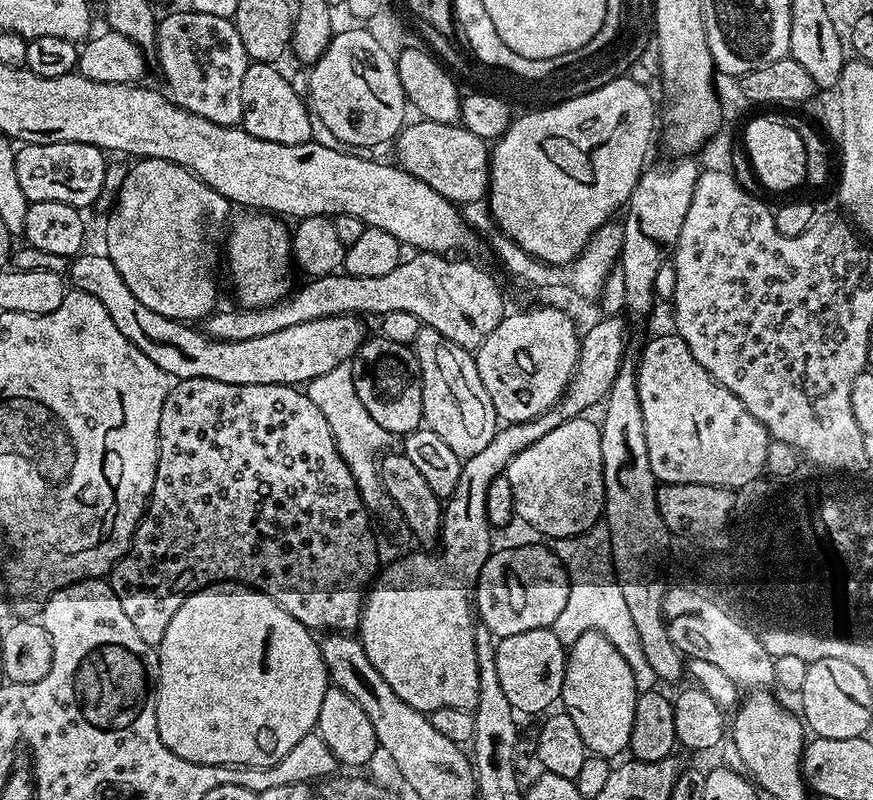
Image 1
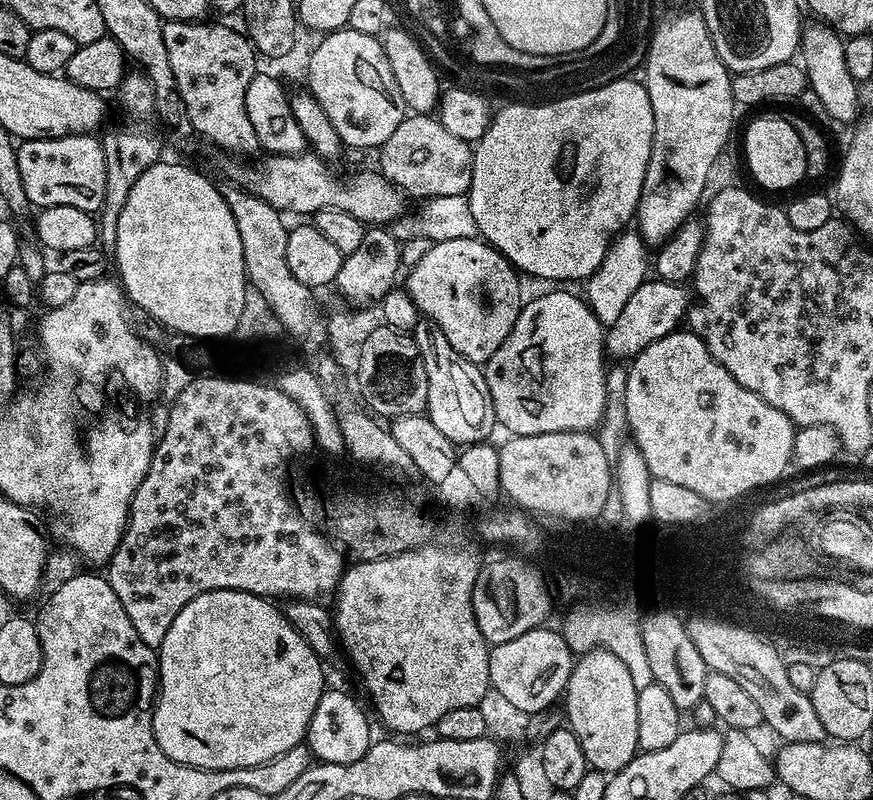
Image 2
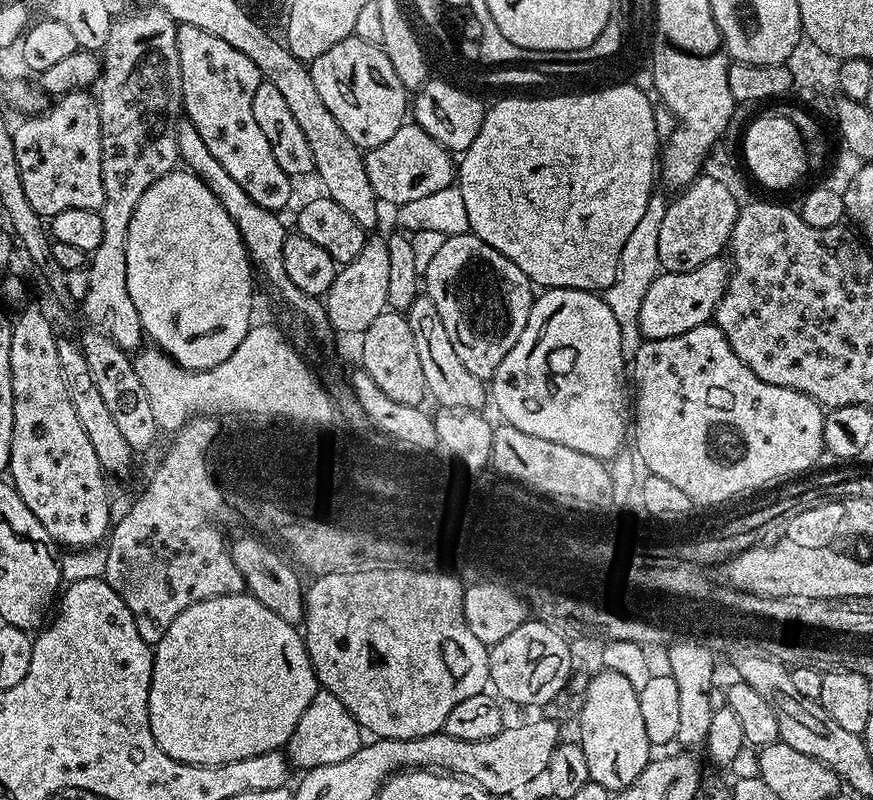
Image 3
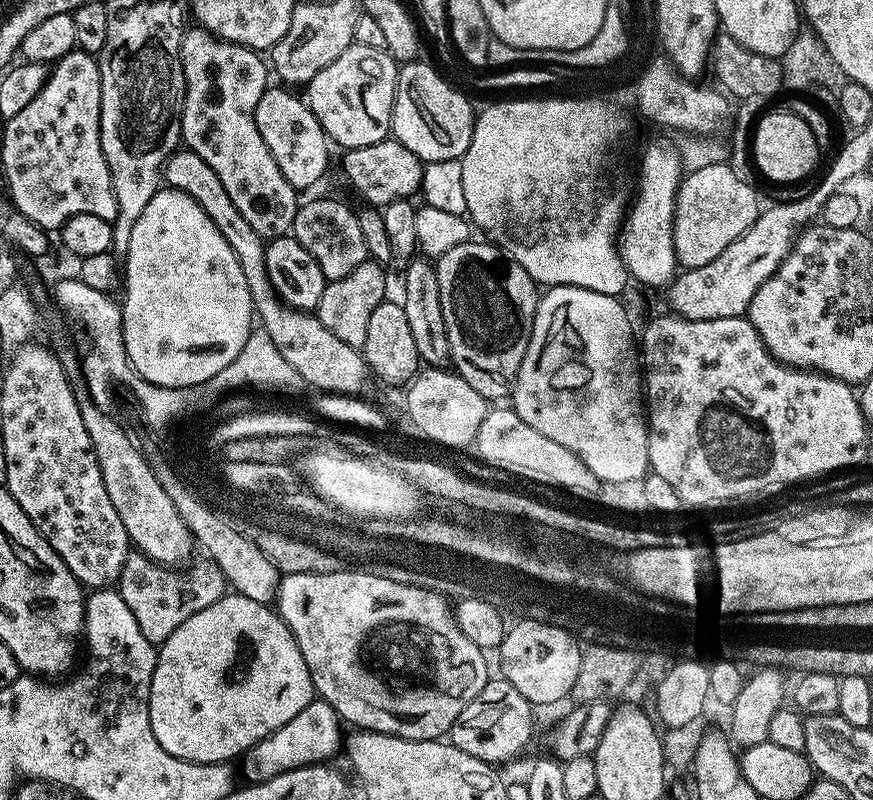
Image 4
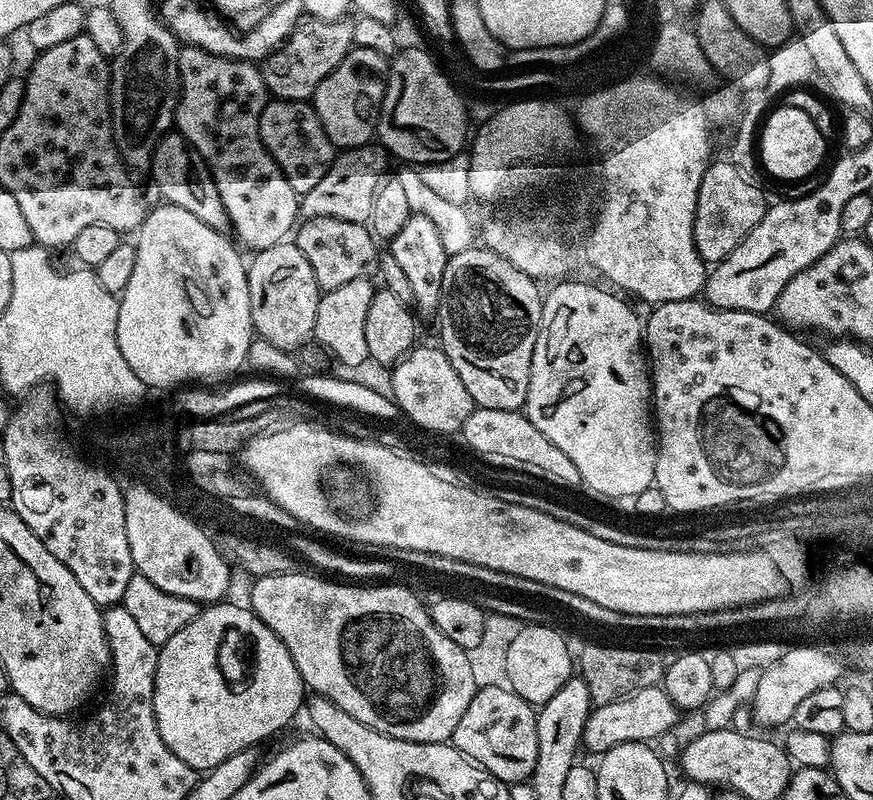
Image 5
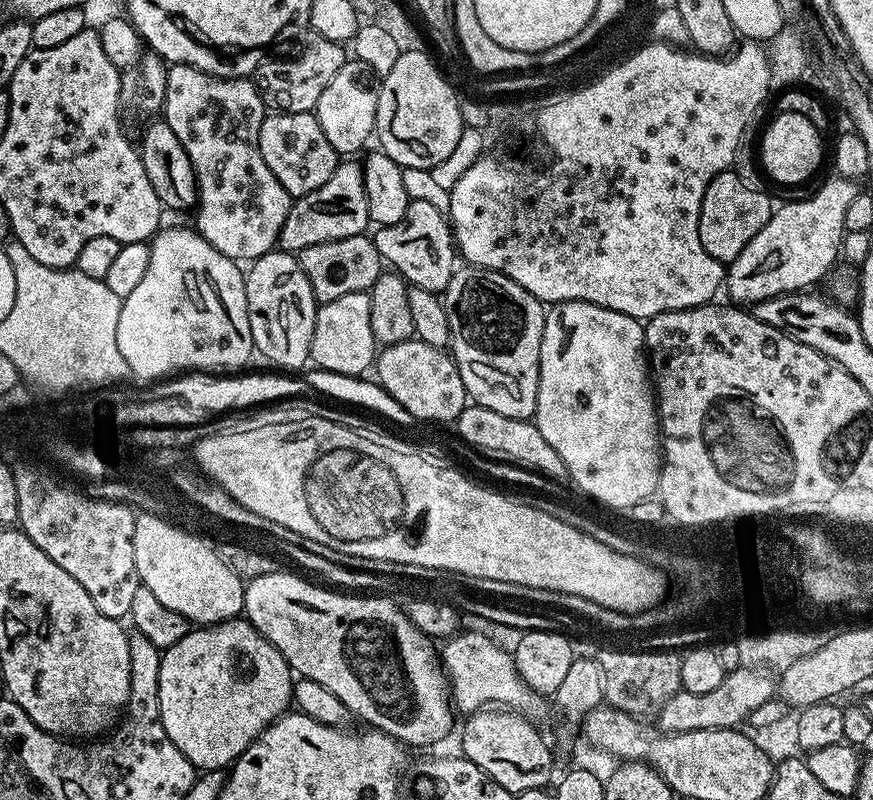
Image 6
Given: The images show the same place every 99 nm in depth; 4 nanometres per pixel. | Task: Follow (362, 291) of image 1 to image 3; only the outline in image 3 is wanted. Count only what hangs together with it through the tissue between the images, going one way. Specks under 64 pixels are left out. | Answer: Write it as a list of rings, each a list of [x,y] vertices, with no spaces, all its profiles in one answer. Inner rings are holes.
[[[466,231],[458,236],[449,236],[439,247],[438,254],[430,261],[422,275],[423,291],[434,302],[438,310],[438,318],[442,318],[442,326],[446,326],[446,334],[450,334],[450,342],[454,342],[454,350],[462,366],[470,370],[478,379],[491,381],[494,370],[498,370],[498,362],[514,350],[514,342],[526,327],[526,318],[530,318],[532,301],[534,299],[534,285],[510,258],[498,254],[494,246],[482,242],[482,238],[473,236]]]

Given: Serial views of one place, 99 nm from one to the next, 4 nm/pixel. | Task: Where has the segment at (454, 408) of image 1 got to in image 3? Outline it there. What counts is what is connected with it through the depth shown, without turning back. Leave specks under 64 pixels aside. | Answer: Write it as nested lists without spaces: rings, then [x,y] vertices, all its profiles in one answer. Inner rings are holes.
[[[427,294],[416,297],[416,301],[408,307],[406,313],[410,334],[414,334],[414,347],[418,350],[418,358],[422,362],[422,378],[427,395],[432,396],[440,406],[455,406],[460,410],[480,410],[486,404],[486,384],[478,379],[462,361],[454,350],[454,342],[450,342],[450,334],[446,334],[446,326],[442,326],[442,318],[438,318],[438,310],[434,302],[430,302]]]

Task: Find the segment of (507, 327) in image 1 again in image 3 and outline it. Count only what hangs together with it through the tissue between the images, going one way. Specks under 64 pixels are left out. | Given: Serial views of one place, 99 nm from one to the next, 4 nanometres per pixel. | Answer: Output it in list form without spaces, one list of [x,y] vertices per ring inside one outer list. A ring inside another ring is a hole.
[[[550,288],[541,291],[532,301],[530,318],[526,318],[526,327],[522,330],[518,342],[514,342],[514,350],[498,362],[498,370],[494,370],[490,381],[490,400],[496,403],[500,411],[500,420],[514,426],[534,438],[546,438],[546,442],[558,442],[562,446],[570,446],[570,450],[582,450],[582,454],[590,454],[594,458],[608,462],[617,451],[625,447],[624,435],[630,432],[630,392],[624,389],[626,384],[626,363],[622,358],[622,334],[614,314],[607,303],[595,292],[583,292],[577,288]]]

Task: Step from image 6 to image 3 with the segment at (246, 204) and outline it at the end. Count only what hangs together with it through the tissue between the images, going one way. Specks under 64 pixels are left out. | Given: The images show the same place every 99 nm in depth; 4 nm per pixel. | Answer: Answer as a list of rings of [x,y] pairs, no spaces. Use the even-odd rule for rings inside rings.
[[[179,25],[176,29],[178,42],[178,66],[182,66],[183,115],[202,134],[210,154],[222,162],[226,174],[266,210],[283,213],[292,196],[293,181],[274,159],[266,134],[254,119],[254,93],[262,83],[258,66],[234,50],[230,42],[222,42],[214,34],[206,34],[198,26]]]

